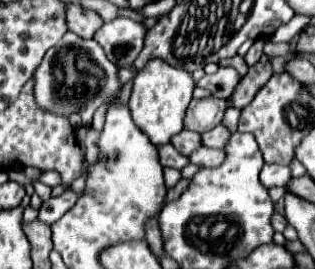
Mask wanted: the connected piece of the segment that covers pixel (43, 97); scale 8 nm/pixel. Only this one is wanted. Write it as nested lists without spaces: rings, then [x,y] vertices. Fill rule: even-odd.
[[[67,31],[61,41],[45,53],[43,63],[35,69],[33,81],[33,95],[43,111],[65,117],[79,113],[85,127],[91,125],[91,117],[97,107],[105,105],[117,95],[117,91],[121,91],[119,69],[105,57],[101,45],[93,39],[81,39],[71,31]],[[83,75],[91,75],[91,81],[85,81]]]

